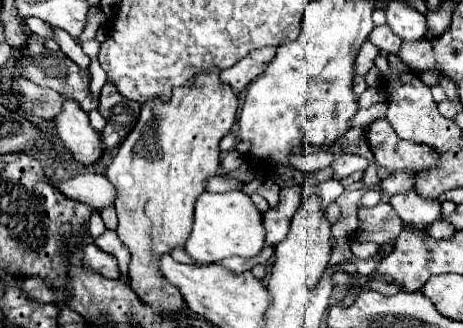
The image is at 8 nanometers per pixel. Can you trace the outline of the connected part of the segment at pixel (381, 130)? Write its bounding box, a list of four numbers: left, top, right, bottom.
[367,120,437,172]

